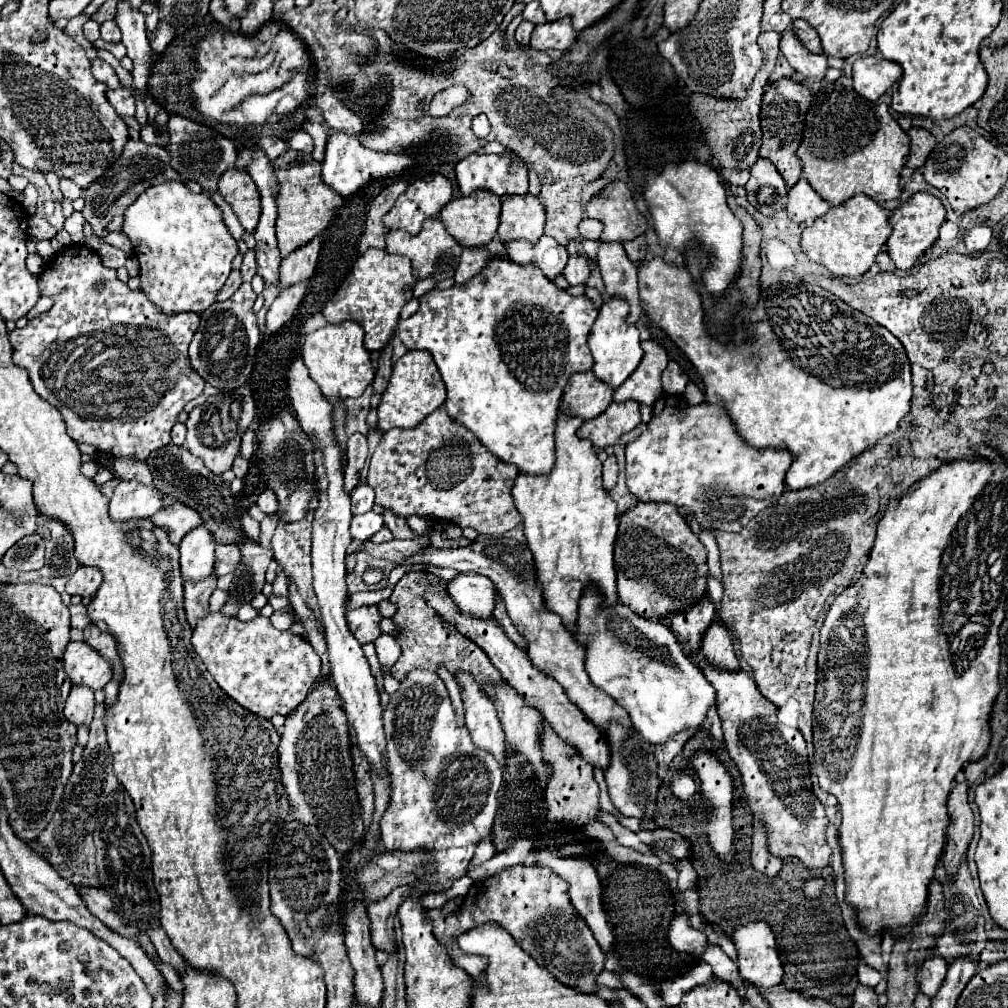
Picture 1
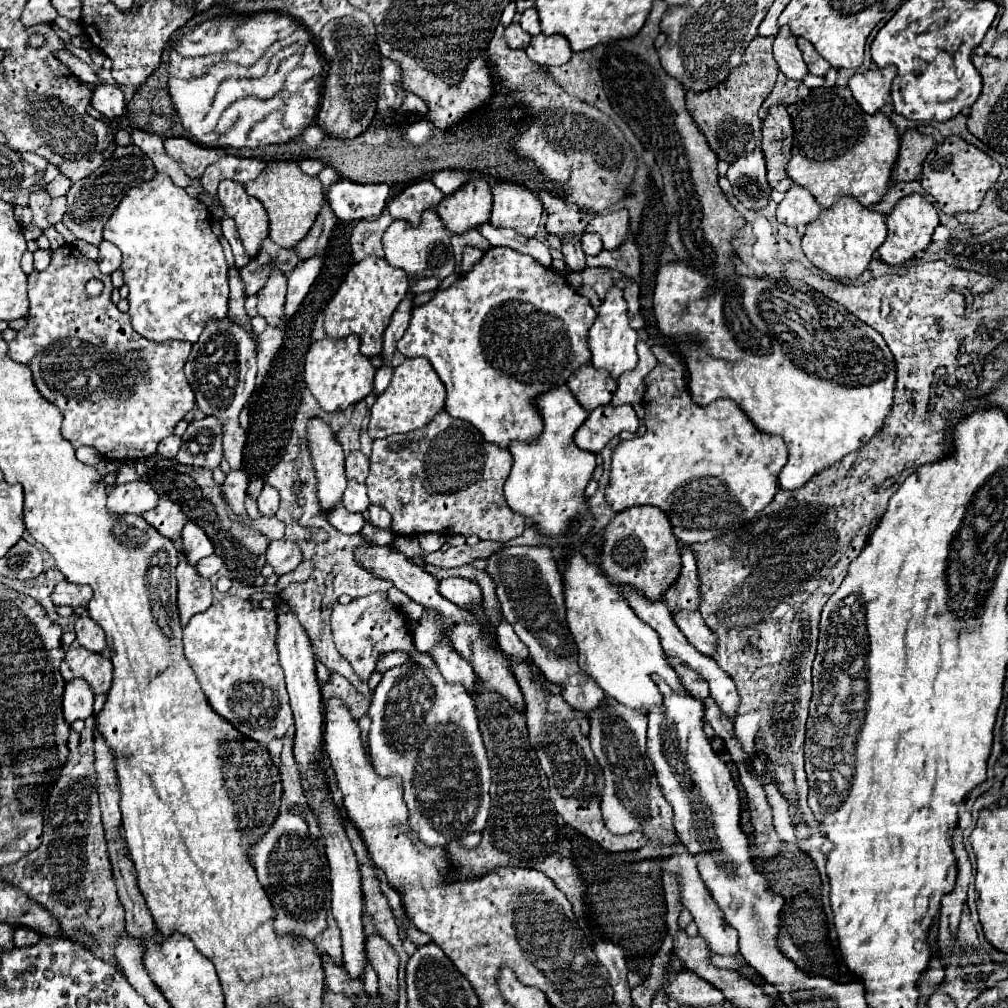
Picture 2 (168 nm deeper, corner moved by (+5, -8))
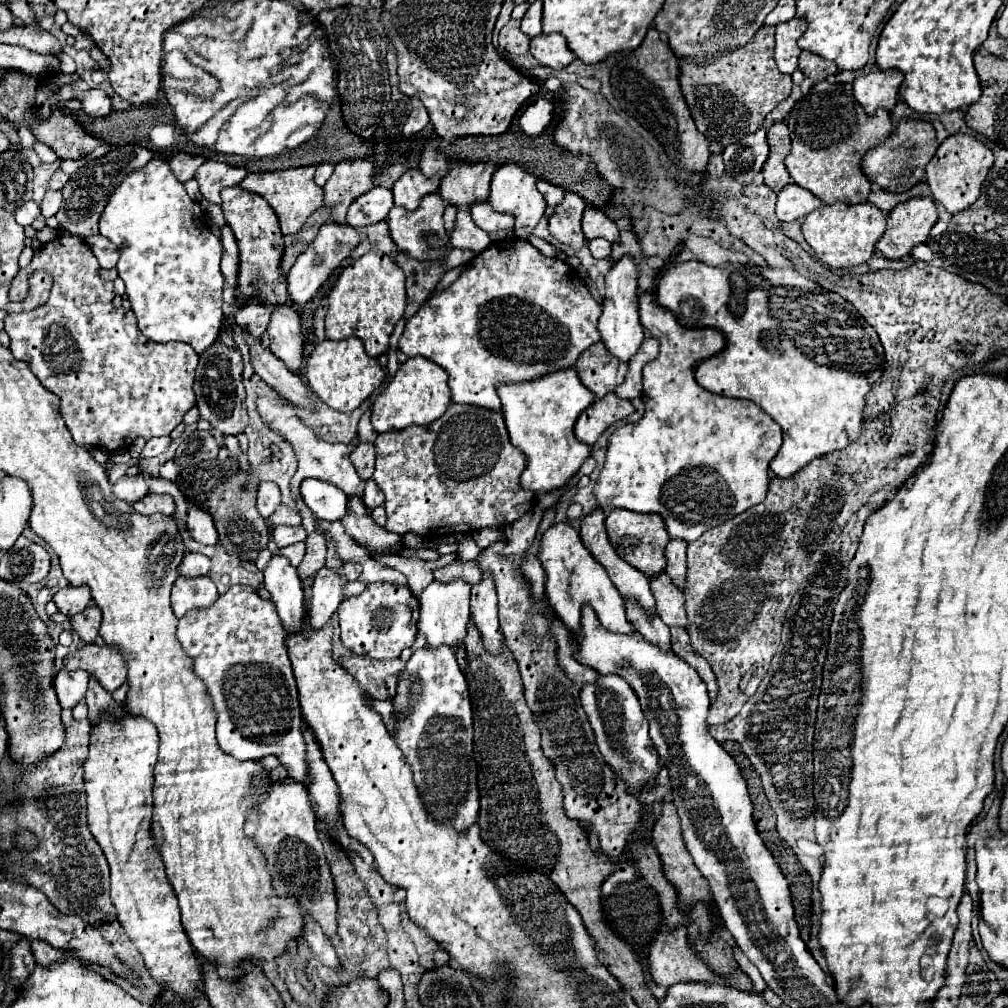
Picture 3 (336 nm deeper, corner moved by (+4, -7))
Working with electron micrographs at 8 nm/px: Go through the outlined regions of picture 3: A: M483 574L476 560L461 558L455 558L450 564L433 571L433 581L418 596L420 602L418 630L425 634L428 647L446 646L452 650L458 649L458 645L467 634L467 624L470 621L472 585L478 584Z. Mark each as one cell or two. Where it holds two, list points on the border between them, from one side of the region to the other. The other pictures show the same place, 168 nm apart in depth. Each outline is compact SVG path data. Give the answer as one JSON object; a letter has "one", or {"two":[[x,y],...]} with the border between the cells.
{"A":{"two":[[434,579],[462,579],[471,585]]}}

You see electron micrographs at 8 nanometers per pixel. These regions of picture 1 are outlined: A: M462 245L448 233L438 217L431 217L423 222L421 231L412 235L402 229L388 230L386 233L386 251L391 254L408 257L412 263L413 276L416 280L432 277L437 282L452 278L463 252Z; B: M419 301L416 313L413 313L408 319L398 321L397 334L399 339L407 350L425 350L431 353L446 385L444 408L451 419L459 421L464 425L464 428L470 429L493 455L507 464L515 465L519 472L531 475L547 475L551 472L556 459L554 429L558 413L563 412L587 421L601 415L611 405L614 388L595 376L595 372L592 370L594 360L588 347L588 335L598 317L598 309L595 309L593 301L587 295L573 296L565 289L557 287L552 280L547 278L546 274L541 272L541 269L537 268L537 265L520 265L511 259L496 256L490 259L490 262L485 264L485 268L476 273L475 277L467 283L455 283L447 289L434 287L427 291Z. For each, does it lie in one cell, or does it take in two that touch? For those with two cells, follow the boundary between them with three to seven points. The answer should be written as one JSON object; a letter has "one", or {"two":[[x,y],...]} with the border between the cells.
{"A":"one","B":{"two":[[591,370],[575,372],[566,381],[560,398],[560,411]]}}

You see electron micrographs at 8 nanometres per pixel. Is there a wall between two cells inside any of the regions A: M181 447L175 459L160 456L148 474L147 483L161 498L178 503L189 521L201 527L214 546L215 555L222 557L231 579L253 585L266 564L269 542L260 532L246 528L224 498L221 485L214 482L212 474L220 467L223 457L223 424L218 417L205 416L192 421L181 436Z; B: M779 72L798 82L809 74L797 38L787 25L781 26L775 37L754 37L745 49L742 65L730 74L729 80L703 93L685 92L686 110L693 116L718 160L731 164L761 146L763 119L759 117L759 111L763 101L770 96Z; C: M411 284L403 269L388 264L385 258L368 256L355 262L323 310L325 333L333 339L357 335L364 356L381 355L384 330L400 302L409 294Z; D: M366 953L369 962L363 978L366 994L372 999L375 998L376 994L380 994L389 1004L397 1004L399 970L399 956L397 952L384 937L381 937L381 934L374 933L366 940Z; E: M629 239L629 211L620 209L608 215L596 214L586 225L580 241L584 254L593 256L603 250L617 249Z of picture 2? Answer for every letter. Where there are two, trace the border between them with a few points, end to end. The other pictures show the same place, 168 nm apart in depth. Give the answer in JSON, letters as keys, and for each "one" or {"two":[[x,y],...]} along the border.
{"A":{"two":[[174,460],[178,460],[186,465],[200,466],[212,470]]},"B":{"two":[[775,37],[772,42],[772,55],[779,71]]},"C":"one","D":{"two":[[369,964],[373,966],[377,975],[379,993]]},"E":{"two":[[584,231],[594,232],[600,238],[603,249]]}}

